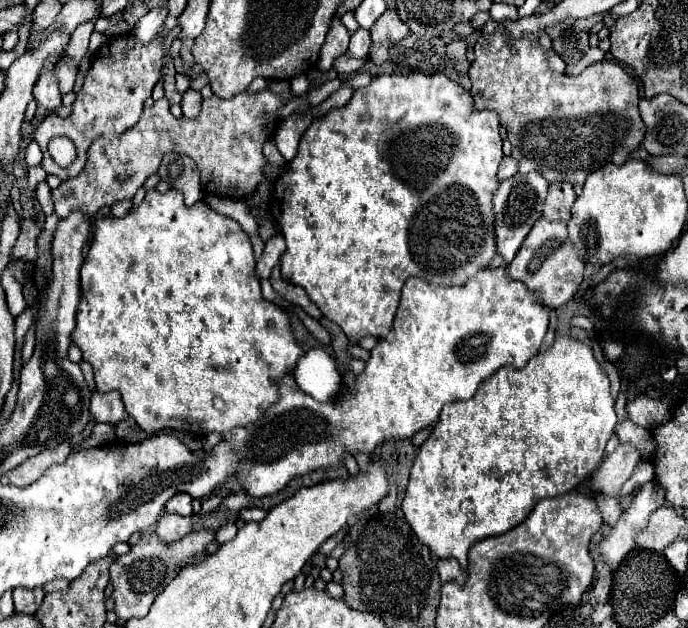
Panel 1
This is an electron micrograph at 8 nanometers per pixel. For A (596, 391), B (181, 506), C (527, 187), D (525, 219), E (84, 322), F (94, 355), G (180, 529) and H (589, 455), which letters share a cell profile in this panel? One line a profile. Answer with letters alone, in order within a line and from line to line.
A H
B
C D
E F
G

